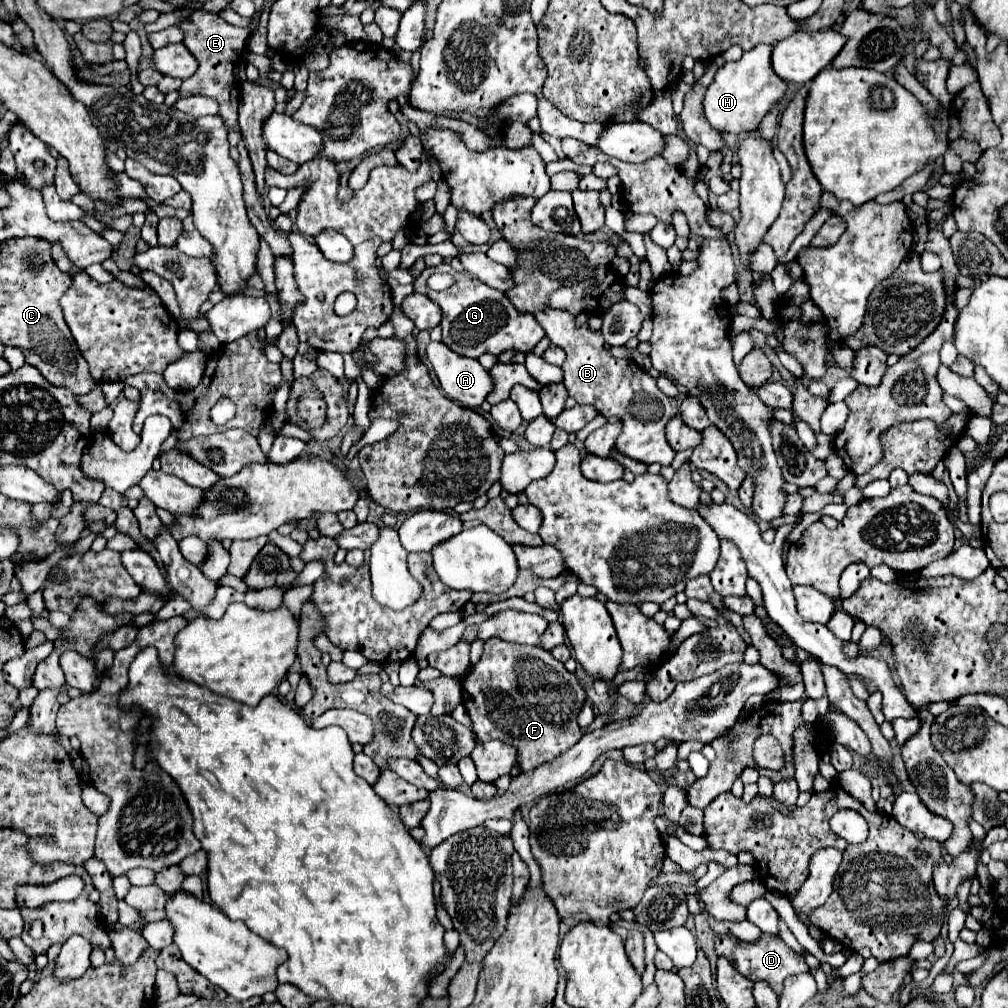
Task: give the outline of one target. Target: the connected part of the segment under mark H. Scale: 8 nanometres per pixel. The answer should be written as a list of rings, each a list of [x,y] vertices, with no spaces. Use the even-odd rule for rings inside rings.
[[[760,43],[752,51],[746,51],[740,61],[724,63],[718,69],[714,83],[708,87],[704,97],[706,119],[710,121],[712,127],[716,127],[722,133],[734,133],[734,135],[758,129],[764,115],[770,113],[770,109],[788,91],[788,83],[784,83],[784,79],[780,79],[774,73],[770,57],[772,57],[772,45]]]

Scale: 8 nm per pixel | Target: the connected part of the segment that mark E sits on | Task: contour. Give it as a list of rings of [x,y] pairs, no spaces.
[[[198,9],[198,11],[194,11],[178,27],[184,31],[184,41],[182,43],[194,53],[194,57],[200,63],[198,71],[190,79],[182,81],[180,95],[182,97],[206,95],[206,97],[216,99],[220,103],[220,115],[226,121],[226,129],[236,127],[238,125],[238,113],[236,113],[236,109],[238,109],[238,99],[240,99],[240,85],[234,81],[232,71],[234,71],[236,61],[240,59],[244,47],[246,47],[248,37],[256,29],[256,15],[250,19],[250,25],[248,27],[234,27],[234,25],[222,21],[220,15],[208,13],[204,9]]]

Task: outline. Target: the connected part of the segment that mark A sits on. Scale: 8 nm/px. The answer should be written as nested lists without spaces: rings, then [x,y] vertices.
[[[430,343],[426,357],[452,401],[474,409],[486,401],[488,393],[492,393],[492,375],[478,359],[456,355],[444,343]]]

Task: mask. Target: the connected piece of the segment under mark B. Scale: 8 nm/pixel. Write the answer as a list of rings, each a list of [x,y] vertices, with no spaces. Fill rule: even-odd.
[[[550,307],[540,309],[536,321],[546,331],[550,341],[566,351],[564,369],[564,387],[576,403],[594,405],[600,415],[620,415],[622,417],[622,433],[616,441],[616,449],[626,457],[640,463],[660,463],[672,465],[676,451],[666,441],[666,421],[672,415],[678,415],[678,403],[672,397],[666,397],[658,387],[656,379],[652,379],[642,367],[638,367],[630,359],[614,359],[610,351],[604,349],[602,333],[592,333],[586,325],[580,329],[574,327],[574,315],[556,311]]]

